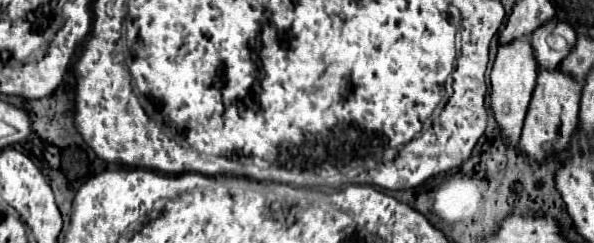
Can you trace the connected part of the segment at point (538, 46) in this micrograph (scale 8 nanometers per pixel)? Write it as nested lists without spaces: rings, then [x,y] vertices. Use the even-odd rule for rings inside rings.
[[[549,20],[543,26],[539,26],[531,34],[531,44],[535,50],[535,56],[539,60],[539,68],[557,68],[561,60],[569,54],[569,48],[573,48],[575,30],[565,20]]]

